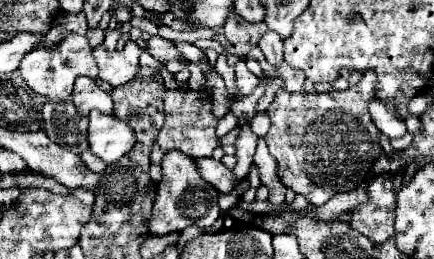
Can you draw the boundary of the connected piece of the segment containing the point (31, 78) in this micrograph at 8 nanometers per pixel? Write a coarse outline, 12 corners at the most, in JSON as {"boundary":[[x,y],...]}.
{"boundary":[[87,37],[27,53],[19,75],[35,93],[67,101],[75,79],[96,79]]}

